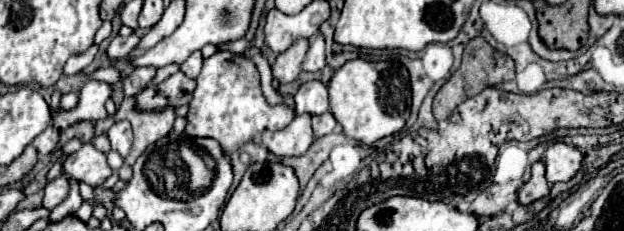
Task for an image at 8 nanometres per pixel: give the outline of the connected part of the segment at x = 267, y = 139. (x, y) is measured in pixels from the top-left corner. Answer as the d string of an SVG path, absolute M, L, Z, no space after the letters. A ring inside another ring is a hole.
M295 114L293 122L281 130L265 130L261 144L277 156L299 156L313 144L311 114Z

